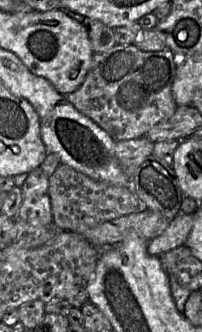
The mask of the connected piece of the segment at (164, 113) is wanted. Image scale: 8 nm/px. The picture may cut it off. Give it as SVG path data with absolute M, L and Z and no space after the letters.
M116 44L105 53L94 53L84 81L65 98L117 141L144 137L152 127L172 116L178 108L172 94L176 70L175 54L168 48L146 52L135 44Z

